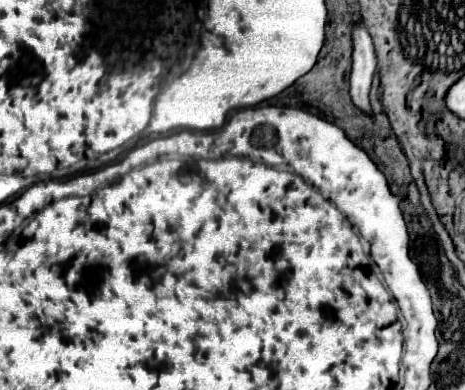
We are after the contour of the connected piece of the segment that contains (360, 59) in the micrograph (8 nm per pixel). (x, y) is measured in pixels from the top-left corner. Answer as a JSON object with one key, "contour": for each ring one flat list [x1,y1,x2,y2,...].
{"contour":[[360,24,354,26,352,38,354,38,354,52,352,52,352,74,350,74,350,98,356,108,360,108,364,114,372,118,374,112,368,94,372,76,376,72,376,54,368,30,362,28]]}

